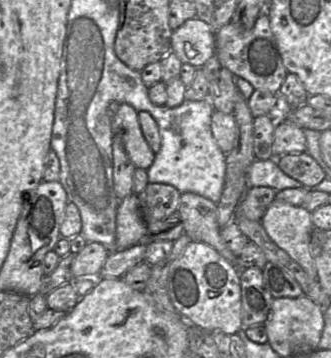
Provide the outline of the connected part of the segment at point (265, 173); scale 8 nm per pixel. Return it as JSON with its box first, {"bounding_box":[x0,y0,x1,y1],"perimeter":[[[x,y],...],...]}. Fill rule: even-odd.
{"bounding_box":[247,159,301,192],"perimeter":[[[255,159],[247,173],[249,187],[265,186],[276,192],[287,188],[298,188],[301,183],[286,175],[278,166],[277,159]]]}

